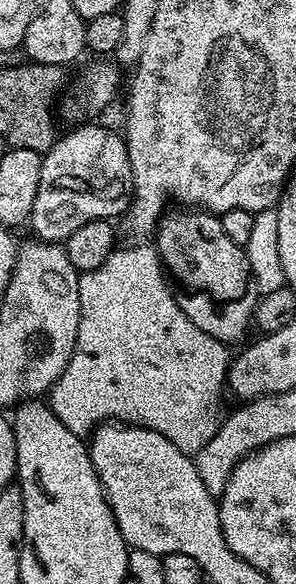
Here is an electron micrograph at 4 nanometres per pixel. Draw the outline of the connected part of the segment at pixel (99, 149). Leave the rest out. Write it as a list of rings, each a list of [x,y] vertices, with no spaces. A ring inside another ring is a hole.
[[[76,127],[69,135],[61,134],[56,140],[56,144],[50,150],[43,152],[44,164],[42,165],[42,177],[38,181],[38,197],[34,197],[34,209],[30,220],[30,228],[37,240],[40,241],[63,241],[70,237],[70,233],[74,233],[74,229],[86,225],[86,221],[94,221],[95,219],[115,220],[115,215],[123,216],[127,212],[128,204],[132,201],[132,166],[130,165],[130,157],[128,156],[128,145],[124,142],[119,134],[116,135],[108,127]]]

